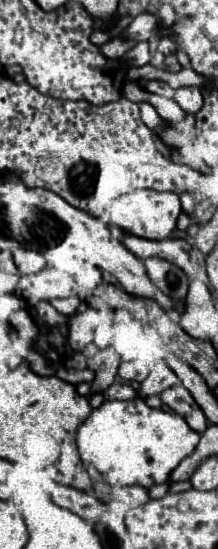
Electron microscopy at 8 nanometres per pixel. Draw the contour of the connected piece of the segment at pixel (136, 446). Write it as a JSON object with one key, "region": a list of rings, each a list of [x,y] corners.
{"region":[[[140,397],[130,401],[104,401],[78,427],[76,435],[80,459],[92,481],[102,481],[112,487],[140,485],[146,489],[166,483],[180,461],[194,451],[198,441],[200,435],[180,415],[150,409]]]}

